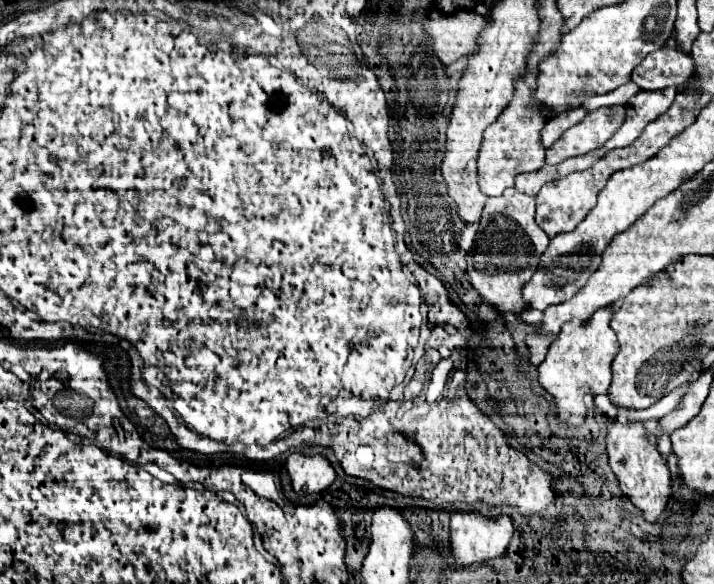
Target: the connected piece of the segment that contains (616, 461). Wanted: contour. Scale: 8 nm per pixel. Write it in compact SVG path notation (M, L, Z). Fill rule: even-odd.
M606 419L606 423L608 423L608 437L606 437L608 465L618 479L618 487L622 495L626 495L642 511L642 517L648 523L656 523L672 497L670 471L662 455L658 453L656 445L648 443L644 423L634 421L634 423L620 425L616 419Z

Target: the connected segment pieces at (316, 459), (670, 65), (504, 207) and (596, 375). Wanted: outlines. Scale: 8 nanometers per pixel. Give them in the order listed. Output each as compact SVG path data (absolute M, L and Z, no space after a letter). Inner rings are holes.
M292 453L284 467L290 475L292 489L302 493L322 493L336 479L334 469L322 455Z
M662 47L648 55L640 67L636 67L632 81L644 91L656 91L670 85L684 85L694 71L694 63L690 55L684 55L676 49Z
M508 189L500 197L490 197L484 205L474 245L468 251L468 277L472 287L496 309L510 313L524 311L522 285L536 273L548 243L548 235L534 221L534 197L516 189Z
M604 307L596 311L596 315L592 315L590 323L578 323L578 321L566 323L558 339L550 345L546 359L538 367L538 383L548 395L552 395L560 425L580 427L588 415L584 397L602 395L610 385L612 379L610 365L620 349L616 333L610 329L610 319L612 309Z

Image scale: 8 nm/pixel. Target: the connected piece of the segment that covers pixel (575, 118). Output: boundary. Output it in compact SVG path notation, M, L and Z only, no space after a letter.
M576 107L576 109L570 109L570 111L558 115L556 119L546 121L546 125L542 129L542 145L550 147L566 129L570 129L576 123L580 123L586 115L588 115L588 111L584 107Z

